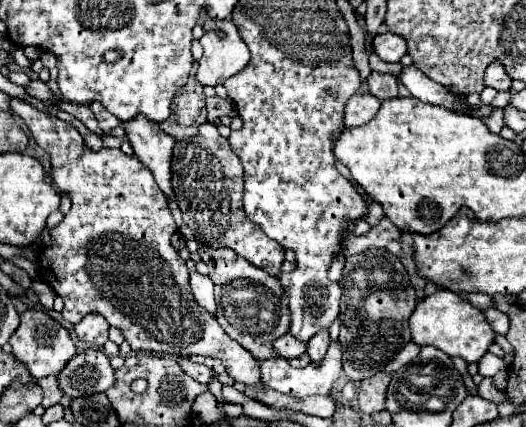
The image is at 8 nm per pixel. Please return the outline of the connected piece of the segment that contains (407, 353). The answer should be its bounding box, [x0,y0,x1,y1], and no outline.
[384,342,420,374]

